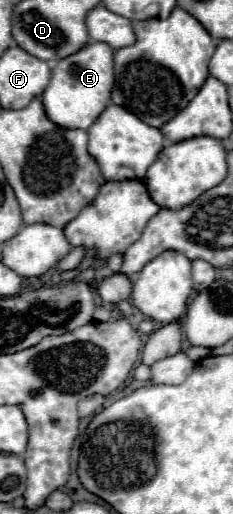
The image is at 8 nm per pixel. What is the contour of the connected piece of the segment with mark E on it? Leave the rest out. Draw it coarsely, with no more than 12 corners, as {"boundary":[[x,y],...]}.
{"boundary":[[112,47],[60,59],[42,93],[50,121],[88,129],[114,87]]}

